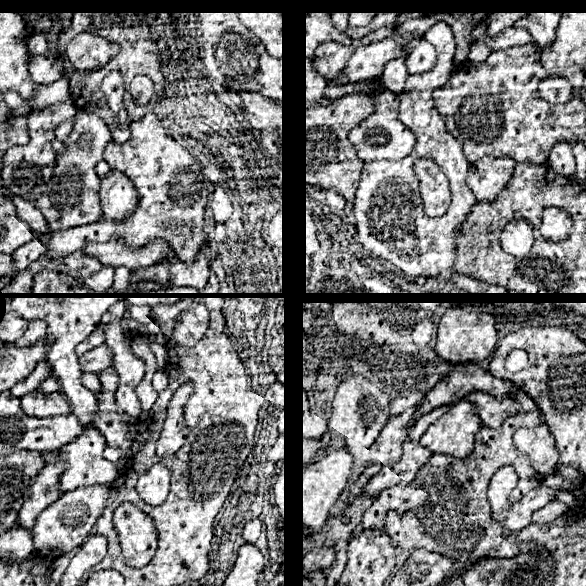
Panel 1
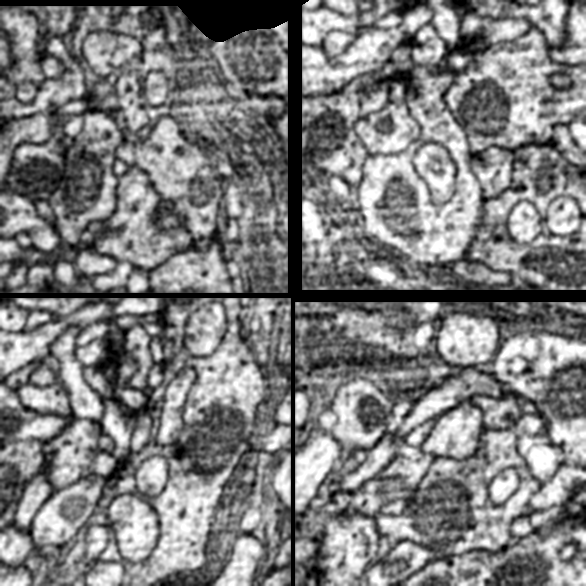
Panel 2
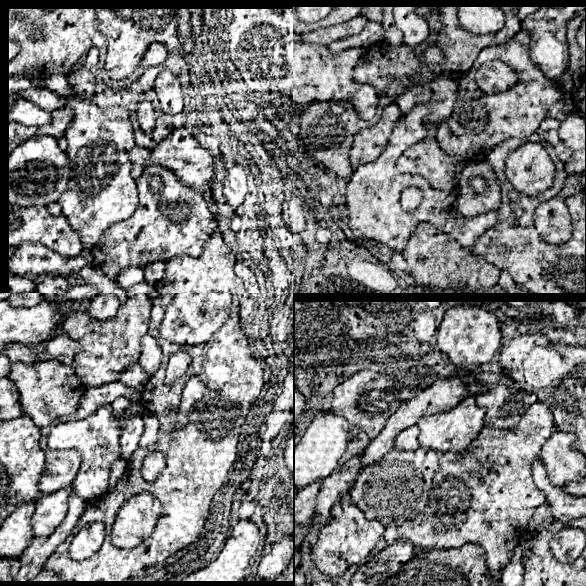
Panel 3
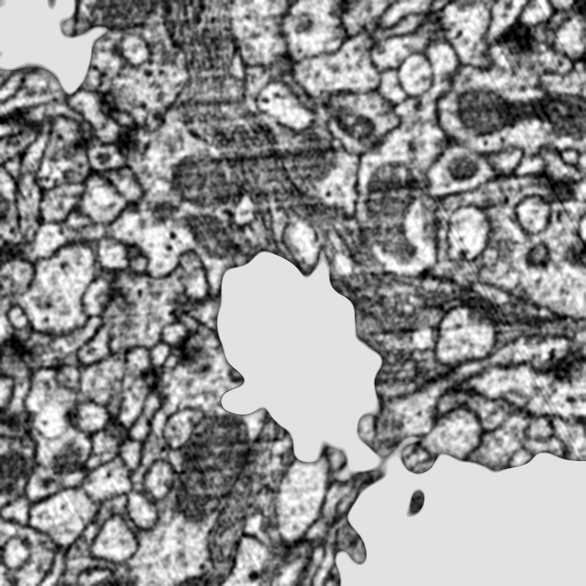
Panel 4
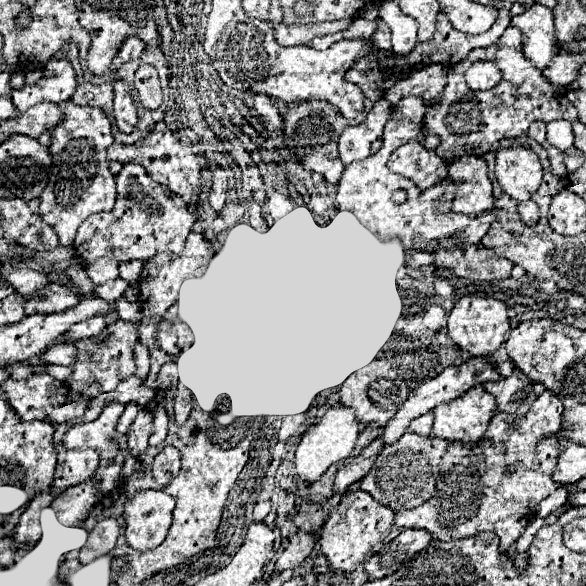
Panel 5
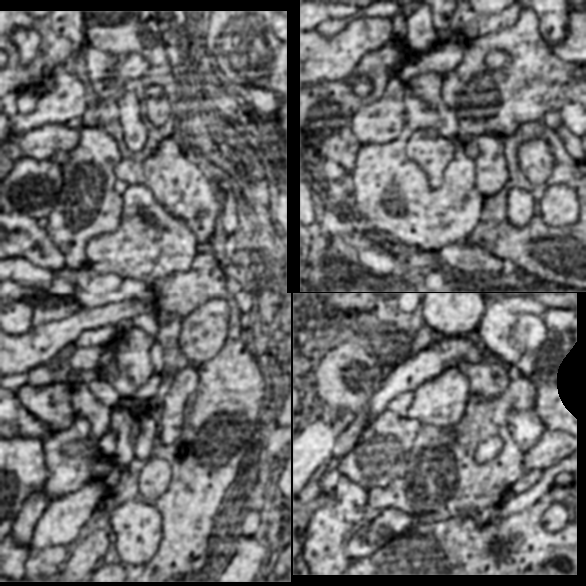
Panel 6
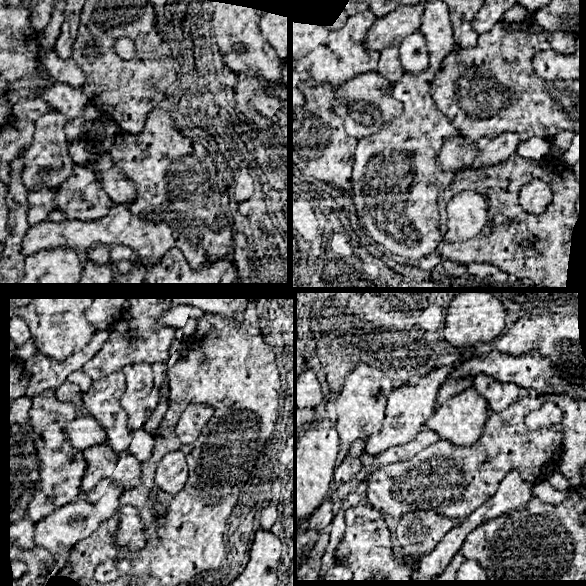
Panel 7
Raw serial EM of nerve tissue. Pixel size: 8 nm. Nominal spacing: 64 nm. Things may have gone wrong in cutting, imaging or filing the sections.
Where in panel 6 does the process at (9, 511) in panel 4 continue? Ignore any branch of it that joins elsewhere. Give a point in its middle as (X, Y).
(7, 557)

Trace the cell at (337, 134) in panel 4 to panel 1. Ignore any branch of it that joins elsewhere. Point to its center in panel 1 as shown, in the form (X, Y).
(381, 137)

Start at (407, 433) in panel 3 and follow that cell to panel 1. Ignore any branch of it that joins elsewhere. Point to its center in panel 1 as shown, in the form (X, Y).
(422, 426)

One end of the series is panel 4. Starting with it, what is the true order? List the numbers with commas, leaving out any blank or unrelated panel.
4, 7, 1, 2, 6, 5, 3

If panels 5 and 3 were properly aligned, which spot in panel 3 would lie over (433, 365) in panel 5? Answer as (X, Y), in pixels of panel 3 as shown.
(423, 378)

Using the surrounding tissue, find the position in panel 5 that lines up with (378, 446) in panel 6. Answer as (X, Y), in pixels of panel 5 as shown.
(403, 466)

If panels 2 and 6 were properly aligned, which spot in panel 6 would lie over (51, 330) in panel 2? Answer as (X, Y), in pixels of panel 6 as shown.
(53, 334)

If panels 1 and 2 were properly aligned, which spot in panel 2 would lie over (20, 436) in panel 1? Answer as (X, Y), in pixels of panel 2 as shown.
(19, 428)

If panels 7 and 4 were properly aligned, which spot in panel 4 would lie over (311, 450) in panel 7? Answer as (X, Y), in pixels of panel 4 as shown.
(302, 467)

